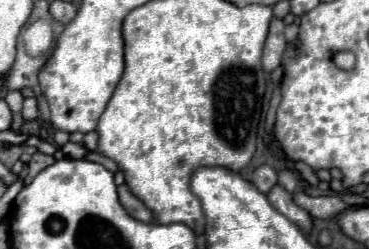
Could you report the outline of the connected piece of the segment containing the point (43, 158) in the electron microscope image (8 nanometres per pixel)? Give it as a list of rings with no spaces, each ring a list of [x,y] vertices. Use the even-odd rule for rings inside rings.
[[[35,152],[31,156],[31,162],[29,162],[29,174],[25,176],[23,184],[29,184],[41,170],[45,170],[47,166],[51,166],[55,162],[55,156],[47,156],[47,154],[41,154],[41,152]]]

